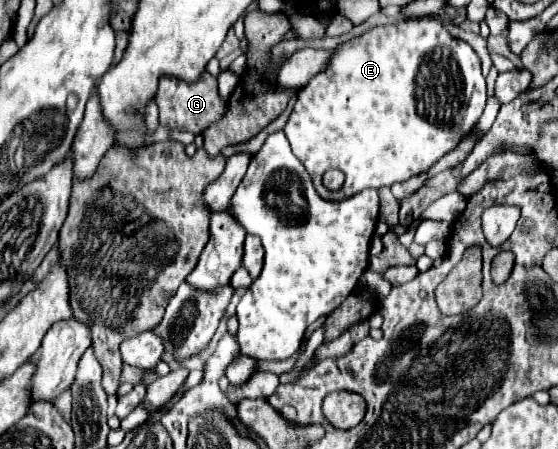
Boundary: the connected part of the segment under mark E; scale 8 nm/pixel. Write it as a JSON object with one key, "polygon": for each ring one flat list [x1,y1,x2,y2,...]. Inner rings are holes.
{"polygon":[[408,19,408,21,400,21,398,25,380,25,380,27,374,27,370,31,366,31,364,35,358,35,350,41,344,41,340,43,326,69,322,69,320,73,316,73,300,91,298,91,298,99,296,99,296,105,294,105,294,111,290,113,288,117,288,123,284,125,284,133,292,145,292,151,294,155,304,163,304,167,308,169,310,177,314,179,314,187,318,191,318,195,322,195,324,199,334,199,334,201,340,201,340,199,348,199,350,195,356,195,358,191,364,191,364,189,380,189,380,187,388,187,392,183,398,183,398,181,406,181,414,175,420,175,424,171,428,171,442,155,446,155,448,151,452,151,464,135,468,135,472,131,472,127,478,123,482,111,484,111,484,105,486,105,486,81,484,81,484,75,482,75,482,69,480,69,480,57,474,53,474,49,462,41,462,39,456,39,452,37,438,21,434,19],[418,75,420,75,420,115,418,115,418,107,416,107,416,81,418,81],[328,169,340,169,344,175,346,175,346,181,340,189,336,191,330,191,324,187,322,183,322,177]]}

